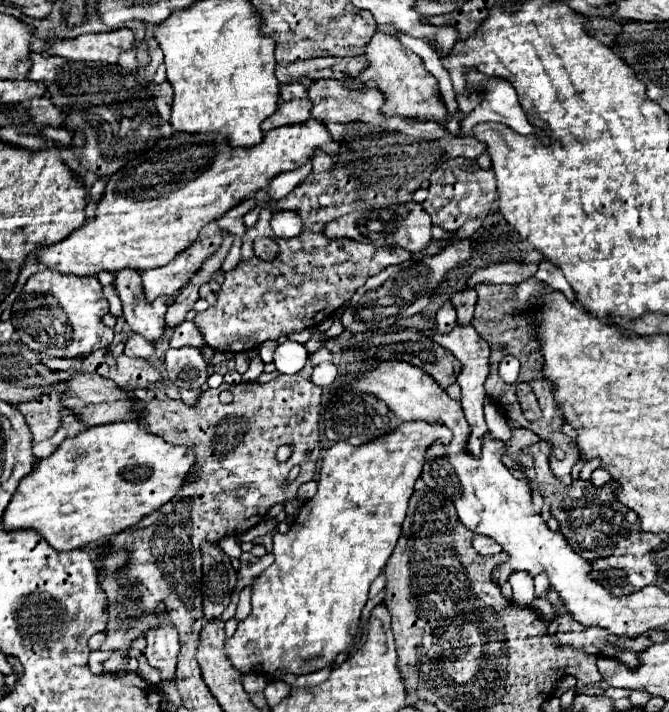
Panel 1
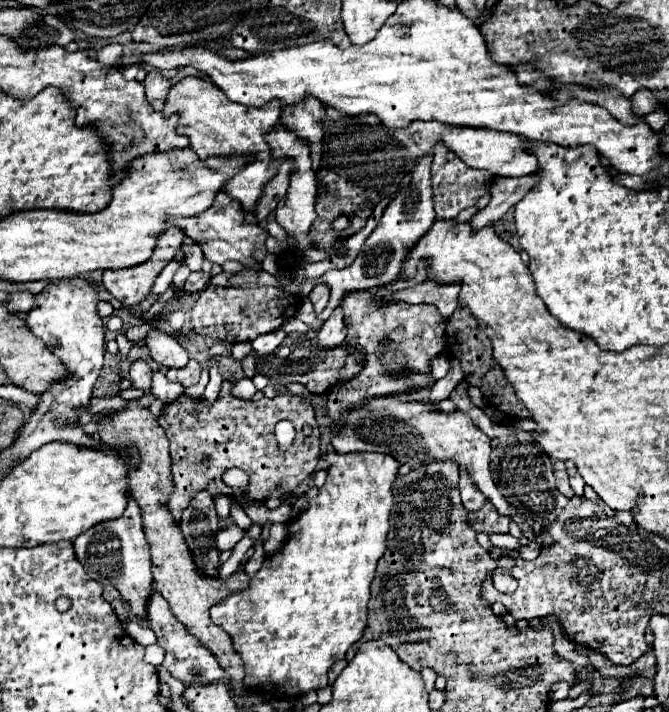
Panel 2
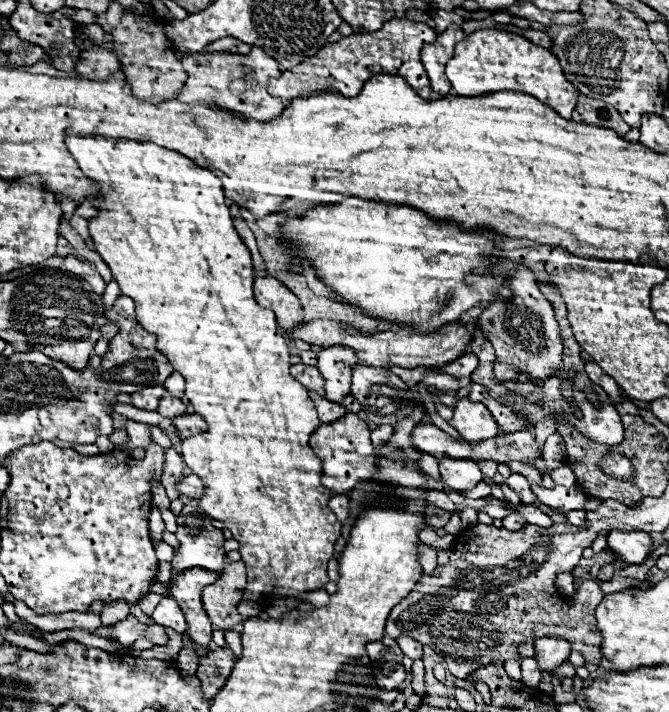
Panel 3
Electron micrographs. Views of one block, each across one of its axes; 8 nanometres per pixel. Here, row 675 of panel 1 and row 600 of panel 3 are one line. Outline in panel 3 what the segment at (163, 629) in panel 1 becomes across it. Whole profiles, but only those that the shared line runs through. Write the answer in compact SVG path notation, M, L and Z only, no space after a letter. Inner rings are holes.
M162 598L160 604L156 606L154 614L152 614L154 622L160 624L160 626L168 626L176 632L186 632L186 620L184 620L184 614L180 610L180 606L172 600L172 598Z

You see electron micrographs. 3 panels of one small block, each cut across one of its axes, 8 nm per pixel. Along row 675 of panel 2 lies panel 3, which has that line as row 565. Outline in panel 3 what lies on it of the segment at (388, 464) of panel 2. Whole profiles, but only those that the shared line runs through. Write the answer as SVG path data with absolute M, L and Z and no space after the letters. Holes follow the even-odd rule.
M70 134L66 140L66 146L72 152L72 156L76 158L80 170L88 178L98 180L98 184L100 184L100 196L98 196L100 216L96 220L92 220L92 224L90 224L90 236L92 236L96 252L110 266L112 276L118 282L122 294L130 296L136 302L138 324L144 330L158 336L158 350L164 352L168 356L170 364L174 366L174 370L184 376L186 396L188 396L190 404L194 406L196 414L200 414L208 424L208 430L204 434L190 436L190 438L182 440L182 458L184 458L186 466L196 476L200 476L204 482L204 494L202 494L202 498L196 500L198 508L202 508L210 518L222 520L224 526L232 532L234 540L240 542L238 550L240 550L242 562L246 564L246 570L248 570L248 584L242 590L242 598L270 604L280 598L322 590L330 582L330 578L326 574L326 566L334 554L334 544L340 538L342 524L336 520L334 512L328 508L328 500L332 498L332 492L320 484L322 460L314 454L314 450L308 444L308 438L320 426L320 420L318 420L316 408L308 396L308 390L300 382L296 382L288 372L290 350L288 350L288 342L284 340L284 336L278 334L274 312L258 306L258 302L254 300L254 294L252 294L254 268L252 268L250 252L232 226L232 216L230 216L224 192L222 192L222 182L210 170L200 168L198 164L192 164L190 158L186 158L174 150L156 146L152 142L142 144L142 142L134 142L134 140L112 140L112 138L102 138L102 136Z

